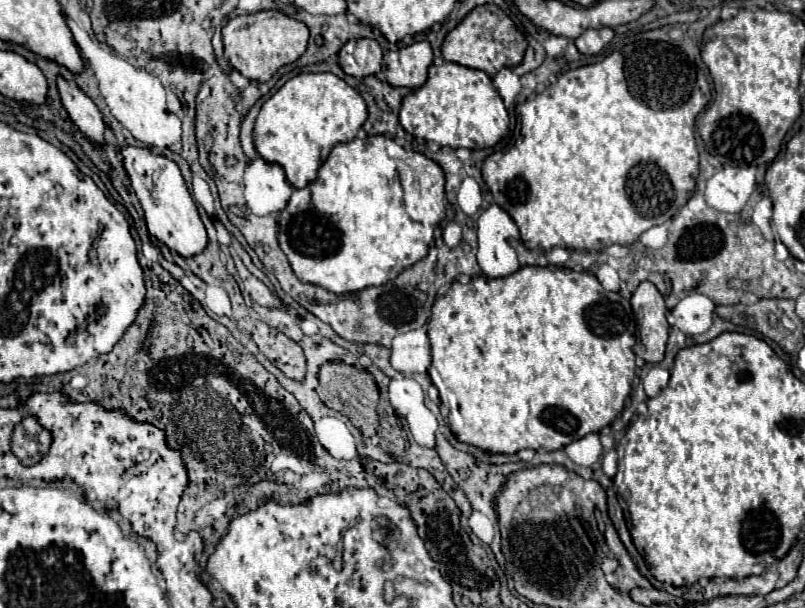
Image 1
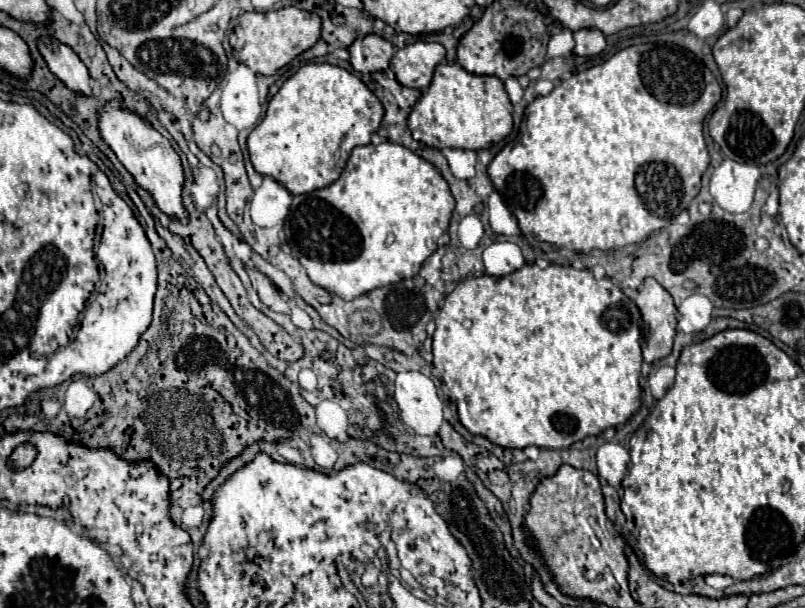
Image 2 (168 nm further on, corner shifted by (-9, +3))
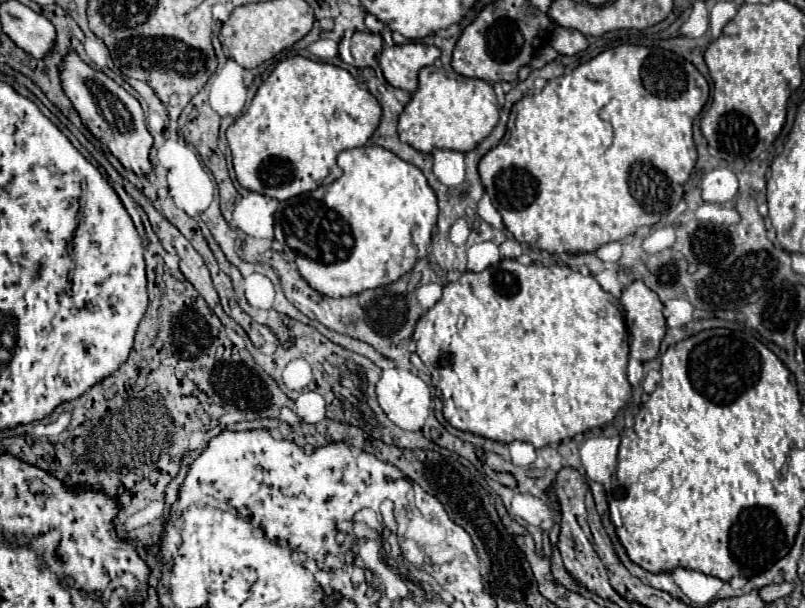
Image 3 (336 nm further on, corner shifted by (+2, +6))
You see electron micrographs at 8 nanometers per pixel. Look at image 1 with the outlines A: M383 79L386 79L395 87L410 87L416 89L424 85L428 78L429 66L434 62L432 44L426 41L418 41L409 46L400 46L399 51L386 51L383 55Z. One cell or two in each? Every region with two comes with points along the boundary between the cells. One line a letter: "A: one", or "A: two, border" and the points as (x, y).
A: one

